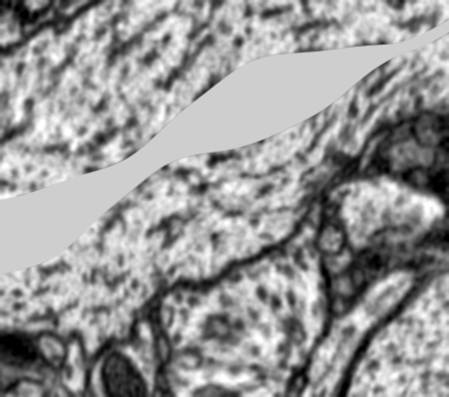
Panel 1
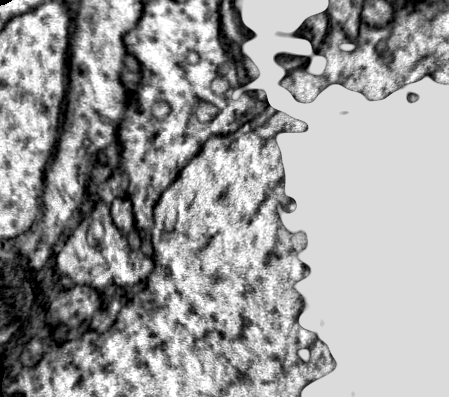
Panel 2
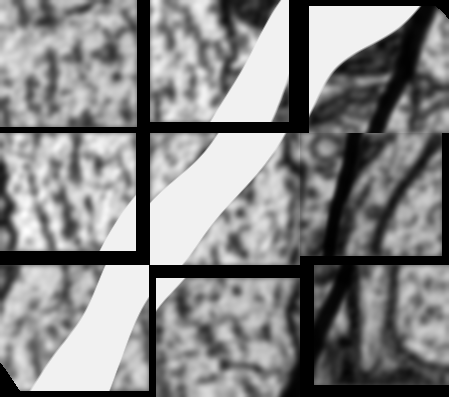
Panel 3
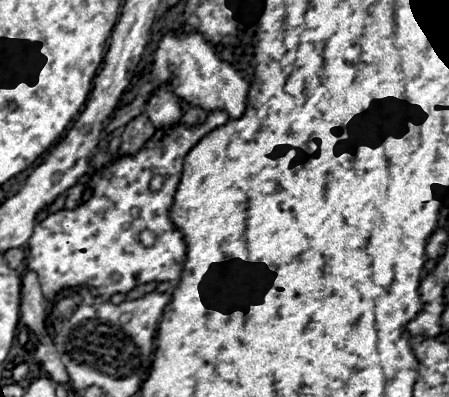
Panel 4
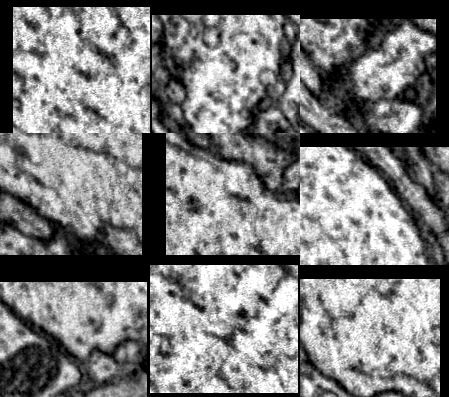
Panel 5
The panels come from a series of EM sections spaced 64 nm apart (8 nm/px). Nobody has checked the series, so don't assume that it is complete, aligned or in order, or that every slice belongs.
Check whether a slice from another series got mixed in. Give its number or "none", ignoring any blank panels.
none

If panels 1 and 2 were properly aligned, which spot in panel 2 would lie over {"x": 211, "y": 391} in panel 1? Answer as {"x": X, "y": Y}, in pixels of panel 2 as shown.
{"x": 195, "y": 60}

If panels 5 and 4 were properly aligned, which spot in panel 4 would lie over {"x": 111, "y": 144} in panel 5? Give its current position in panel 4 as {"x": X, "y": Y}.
{"x": 359, "y": 43}

